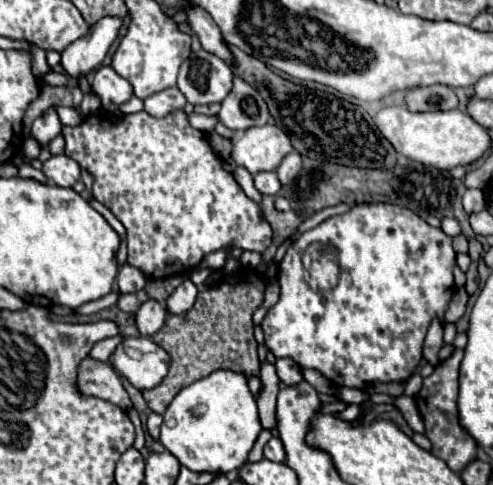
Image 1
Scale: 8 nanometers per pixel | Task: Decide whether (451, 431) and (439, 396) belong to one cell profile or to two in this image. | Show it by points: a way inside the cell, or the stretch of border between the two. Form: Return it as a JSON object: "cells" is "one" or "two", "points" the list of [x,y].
{"cells":"one","points":[[433,412]]}

